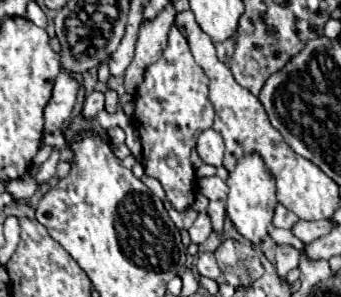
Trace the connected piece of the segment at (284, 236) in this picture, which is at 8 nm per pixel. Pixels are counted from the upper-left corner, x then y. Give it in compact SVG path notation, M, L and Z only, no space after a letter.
M269 227L269 239L271 239L273 243L277 243L277 245L291 245L291 247L295 247L295 249L301 249L301 247L303 247L303 243L301 243L293 233L289 233L287 229Z

